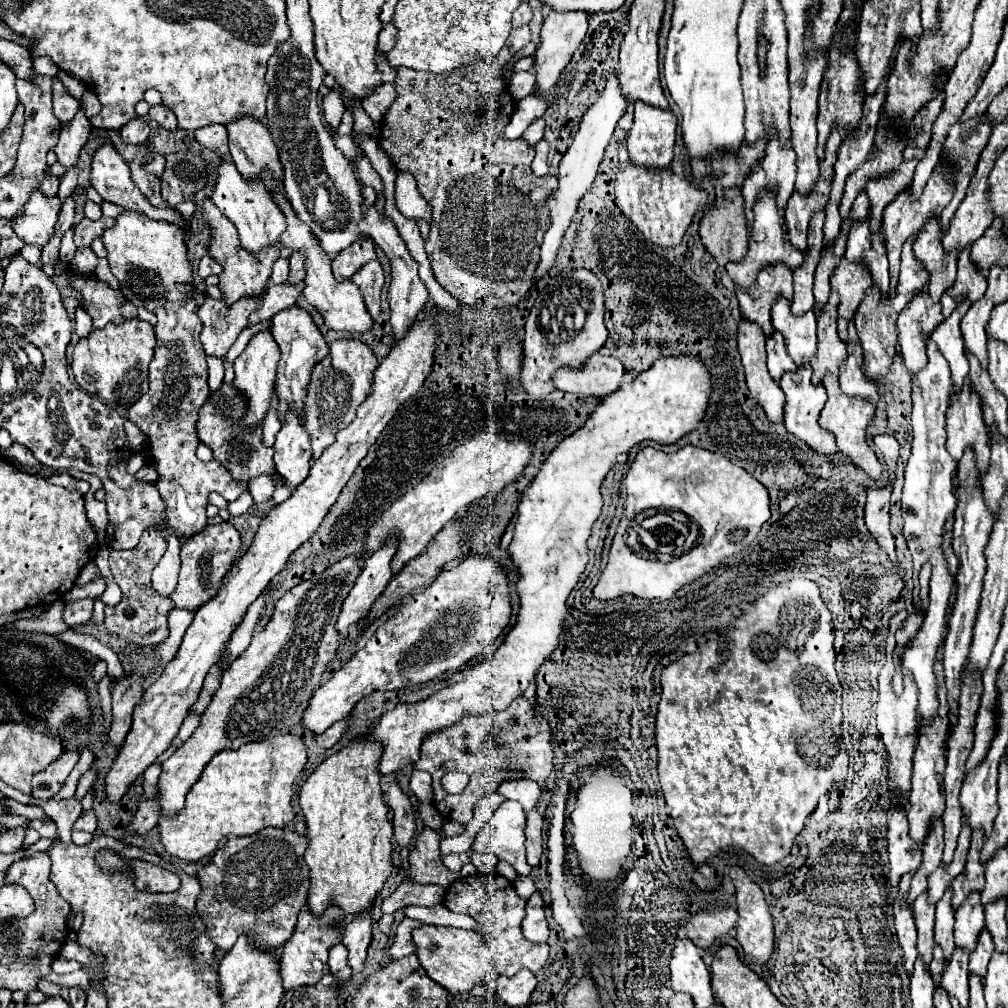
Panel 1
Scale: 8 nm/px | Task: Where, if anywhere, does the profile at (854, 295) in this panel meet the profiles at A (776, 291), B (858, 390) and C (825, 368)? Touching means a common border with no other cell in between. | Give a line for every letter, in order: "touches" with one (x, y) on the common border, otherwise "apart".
A: apart
B: touches (847, 331)
C: touches (836, 317)

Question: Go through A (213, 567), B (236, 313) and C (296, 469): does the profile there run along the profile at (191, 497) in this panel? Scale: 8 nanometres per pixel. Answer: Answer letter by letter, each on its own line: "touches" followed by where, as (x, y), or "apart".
A: touches (194, 534)
B: touches (199, 331)
C: apart

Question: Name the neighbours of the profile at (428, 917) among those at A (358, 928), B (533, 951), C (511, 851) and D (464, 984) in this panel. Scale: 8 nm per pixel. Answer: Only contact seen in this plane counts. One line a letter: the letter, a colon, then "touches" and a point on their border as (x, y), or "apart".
A: apart
B: touches (467, 914)
C: apart
D: touches (453, 926)

